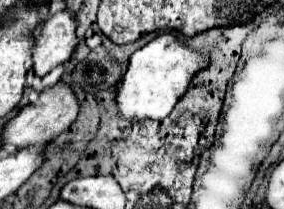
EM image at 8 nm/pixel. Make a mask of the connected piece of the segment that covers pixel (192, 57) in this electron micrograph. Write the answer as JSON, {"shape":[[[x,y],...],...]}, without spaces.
{"shape":[[[173,33],[157,35],[145,47],[135,51],[129,59],[129,69],[121,79],[121,87],[117,89],[117,109],[119,109],[119,113],[123,117],[135,117],[135,119],[165,119],[173,111],[175,103],[187,93],[193,77],[199,71],[207,69],[209,63],[211,63],[211,53],[209,51],[205,51],[205,49],[195,51],[195,49],[187,47],[185,43],[181,43],[177,39],[177,35],[173,35]]]}

